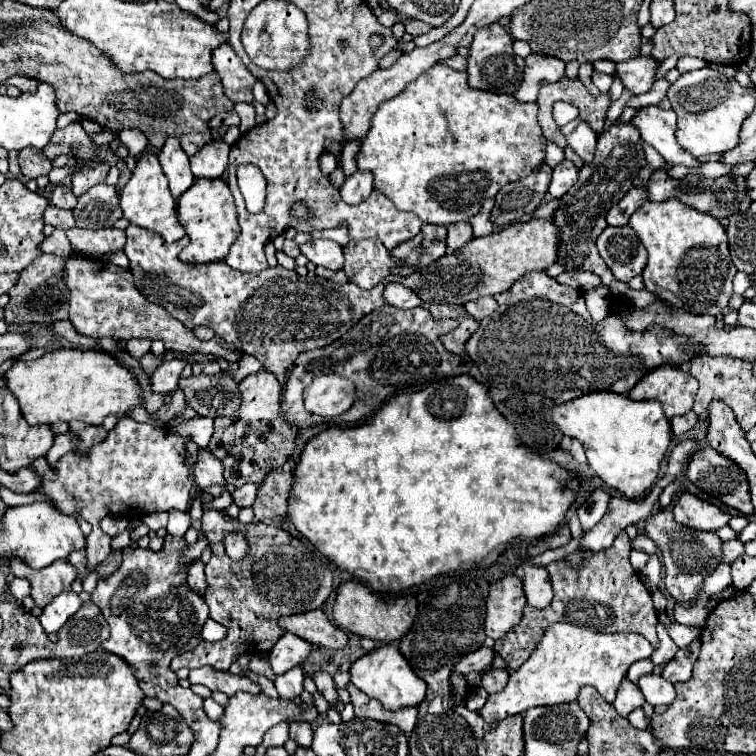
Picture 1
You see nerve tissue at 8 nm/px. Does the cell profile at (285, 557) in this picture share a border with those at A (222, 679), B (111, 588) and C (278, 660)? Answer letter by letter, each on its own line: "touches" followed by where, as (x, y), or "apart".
A: touches (210, 666)
B: touches (181, 654)
C: touches (275, 642)

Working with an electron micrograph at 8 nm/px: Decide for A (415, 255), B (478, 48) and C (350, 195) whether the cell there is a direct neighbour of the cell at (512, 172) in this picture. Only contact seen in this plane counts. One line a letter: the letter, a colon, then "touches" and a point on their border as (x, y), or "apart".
A: touches (434, 224)
B: touches (485, 89)
C: touches (370, 173)

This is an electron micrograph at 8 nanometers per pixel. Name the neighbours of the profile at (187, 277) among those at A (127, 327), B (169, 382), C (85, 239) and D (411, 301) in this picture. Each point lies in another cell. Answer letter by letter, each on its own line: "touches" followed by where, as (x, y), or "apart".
A: touches (156, 303)
B: apart
C: touches (124, 240)
D: touches (383, 295)

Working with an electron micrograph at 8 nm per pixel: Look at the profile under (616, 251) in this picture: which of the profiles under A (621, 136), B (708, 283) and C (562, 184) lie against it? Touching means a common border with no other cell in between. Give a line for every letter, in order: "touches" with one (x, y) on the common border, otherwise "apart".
A: touches (604, 260)
B: touches (642, 243)
C: apart

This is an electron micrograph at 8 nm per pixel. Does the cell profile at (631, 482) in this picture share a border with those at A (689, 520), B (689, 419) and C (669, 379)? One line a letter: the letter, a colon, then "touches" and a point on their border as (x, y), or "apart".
A: apart
B: touches (671, 427)
C: touches (651, 398)

